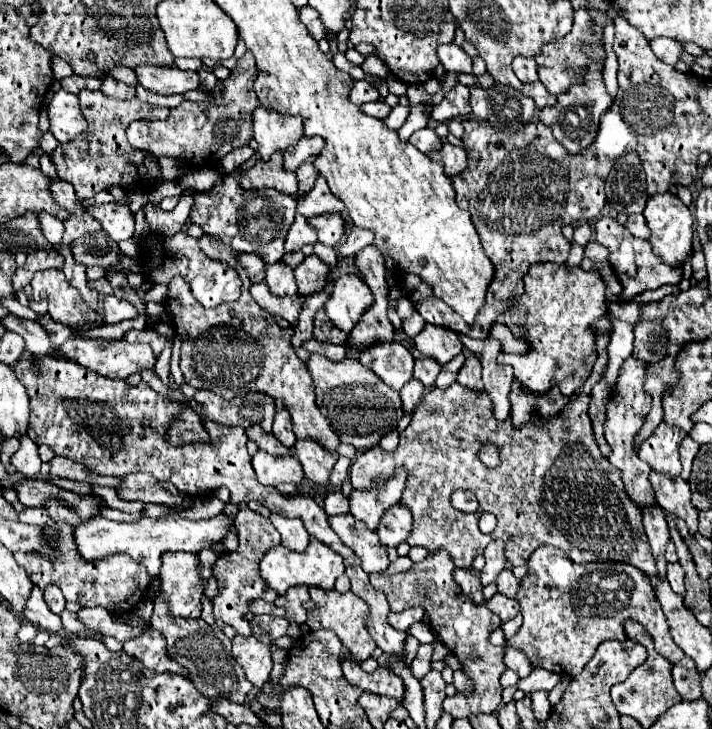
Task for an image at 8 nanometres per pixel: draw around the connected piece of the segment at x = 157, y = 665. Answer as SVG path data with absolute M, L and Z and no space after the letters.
M148 629L142 637L126 641L124 643L124 651L130 657L136 657L138 661L142 661L146 665L146 669L150 669L150 671L156 671L156 673L170 671L170 673L178 673L178 675L182 675L186 679L190 677L190 673L188 673L186 667L174 663L168 657L166 639L156 629Z

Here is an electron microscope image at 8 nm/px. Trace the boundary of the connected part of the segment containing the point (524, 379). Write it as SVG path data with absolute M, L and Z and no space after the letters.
M534 263L524 277L524 295L504 313L504 325L516 339L528 343L528 353L500 353L496 361L498 365L510 365L514 379L534 393L548 393L556 383L564 395L572 395L590 377L596 361L594 323L606 311L606 285L596 269L582 271L580 267Z

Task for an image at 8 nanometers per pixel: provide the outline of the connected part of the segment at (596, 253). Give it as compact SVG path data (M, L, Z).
M590 241L584 245L584 257L592 259L594 263L602 263L606 261L606 249L602 249L602 245L598 245L596 241Z

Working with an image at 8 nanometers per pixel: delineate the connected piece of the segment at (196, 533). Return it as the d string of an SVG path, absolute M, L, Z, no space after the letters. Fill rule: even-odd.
M224 513L200 521L190 521L180 515L164 515L160 519L140 519L134 523L118 523L104 517L92 517L90 521L76 525L74 541L78 545L82 559L86 561L96 561L110 553L128 553L136 563L146 565L150 577L154 579L160 573L162 567L160 557L164 551L198 553L202 549L212 549L216 543L222 543L226 539L230 527L234 527L234 517L228 517Z

